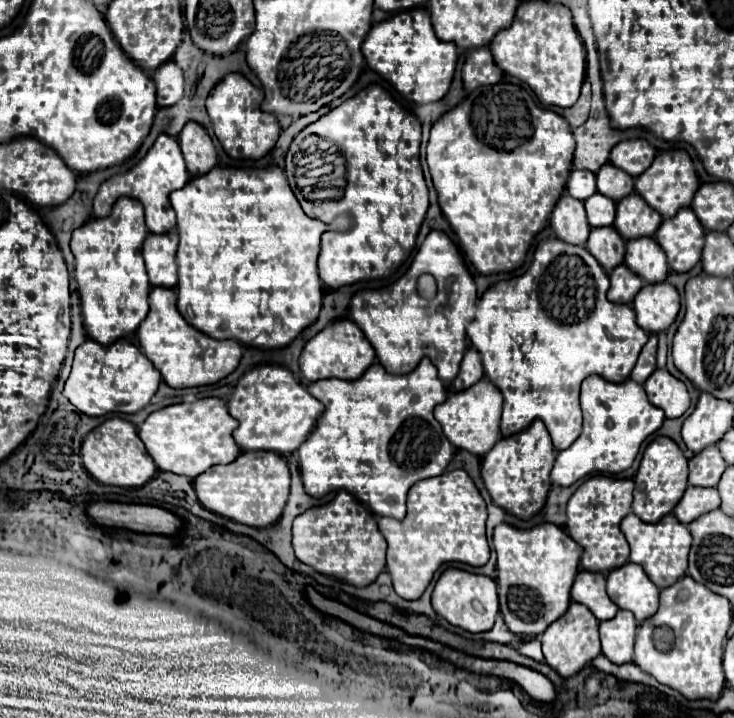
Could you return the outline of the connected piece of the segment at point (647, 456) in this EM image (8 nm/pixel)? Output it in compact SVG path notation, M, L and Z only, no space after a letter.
M666 436L654 438L644 450L640 468L634 478L636 488L634 488L632 512L644 522L654 524L654 522L662 520L662 516L670 514L674 510L674 506L680 502L680 498L688 486L686 480L688 480L688 464L686 464L686 458L684 458L682 450L678 448L678 444Z

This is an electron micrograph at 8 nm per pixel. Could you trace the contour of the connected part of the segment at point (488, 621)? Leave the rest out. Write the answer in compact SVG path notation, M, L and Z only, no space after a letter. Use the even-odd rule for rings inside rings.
M448 568L440 574L434 592L432 592L432 608L438 616L448 620L452 626L458 626L466 632L486 632L494 626L498 614L498 592L496 582L488 576L472 574L458 568Z

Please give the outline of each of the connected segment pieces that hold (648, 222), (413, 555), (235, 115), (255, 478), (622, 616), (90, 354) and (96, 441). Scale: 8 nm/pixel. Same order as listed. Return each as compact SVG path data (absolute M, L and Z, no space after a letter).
M636 192L622 198L616 204L614 228L620 232L624 240L654 236L660 222L662 222L662 216L654 208L650 208Z
M464 470L416 482L408 492L408 514L404 520L378 518L378 528L388 542L386 570L392 576L396 594L404 600L418 600L444 562L484 566L490 558L484 524L486 502Z
M238 72L228 74L224 80L220 80L216 84L216 88L210 92L210 96L206 98L206 110L214 125L214 134L232 158L240 158L244 154L254 154L254 160L260 160L274 148L274 144L280 136L280 126L278 126L278 120L274 114L266 114L260 110L262 98L264 98L262 92L258 88L254 88Z
M242 452L232 464L212 466L194 480L194 490L202 506L234 522L264 528L276 522L290 492L290 470L276 452Z
M620 610L612 620L600 622L602 654L614 664L632 662L636 628L638 628L638 622L634 614L628 610Z
M86 340L82 346L76 348L72 372L70 372L70 378L66 380L66 386L64 386L64 396L86 416L106 416L110 412L134 414L134 412L142 410L144 406L148 406L150 398L158 390L158 384L160 384L160 372L152 366L152 362L134 344L118 340L110 346L102 346L94 340Z
M118 416L108 418L104 424L94 428L84 438L80 456L82 456L84 468L90 472L90 476L108 486L138 488L138 486L144 486L148 480L152 480L156 474L156 464L150 458L150 454L146 452L142 440L138 438L136 426Z

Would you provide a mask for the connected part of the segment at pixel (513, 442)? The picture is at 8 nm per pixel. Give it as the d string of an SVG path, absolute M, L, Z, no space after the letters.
M534 420L526 430L498 440L484 458L486 462L482 460L482 480L496 506L522 520L528 520L544 506L552 486L550 470L556 458L556 450L542 420Z

